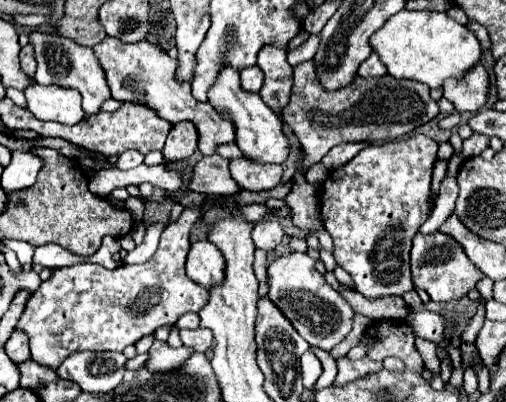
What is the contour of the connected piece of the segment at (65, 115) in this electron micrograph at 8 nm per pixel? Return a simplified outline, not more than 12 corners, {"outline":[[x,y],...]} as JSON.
{"outline":[[56,84],[24,94],[38,120],[72,126],[84,118],[80,94]]}

